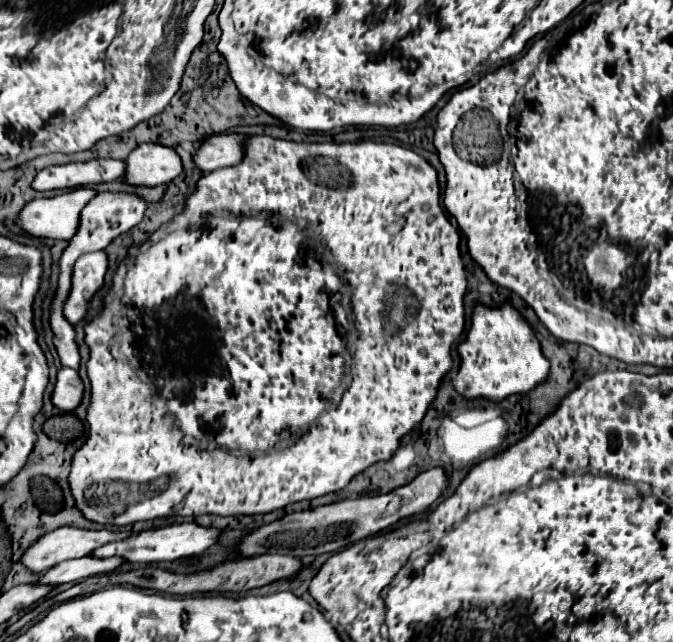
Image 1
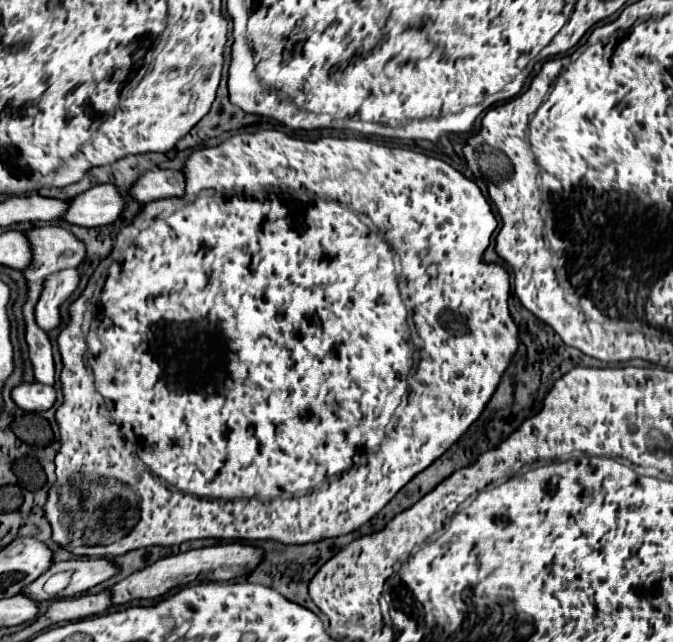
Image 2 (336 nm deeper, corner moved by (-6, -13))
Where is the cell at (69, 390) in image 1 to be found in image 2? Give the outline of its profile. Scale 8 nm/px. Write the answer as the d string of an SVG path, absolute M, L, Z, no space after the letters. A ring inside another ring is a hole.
M22 383L12 389L12 399L20 409L40 413L56 403L56 389L42 383Z

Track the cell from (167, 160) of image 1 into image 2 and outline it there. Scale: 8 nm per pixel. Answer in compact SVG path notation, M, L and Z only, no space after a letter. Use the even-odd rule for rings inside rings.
M114 183L96 185L70 203L70 213L66 213L66 221L82 227L100 227L114 223L126 207L126 199Z

